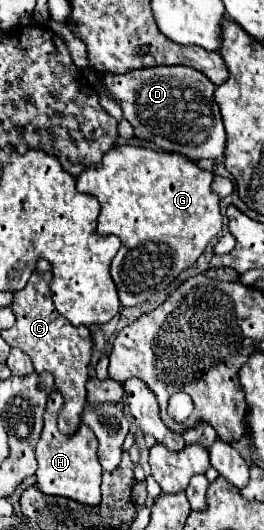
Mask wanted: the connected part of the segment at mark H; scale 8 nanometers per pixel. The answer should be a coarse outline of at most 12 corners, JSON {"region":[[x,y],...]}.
{"region":[[53,390],[35,448],[37,488],[87,506],[101,502],[95,434],[57,428]]}

